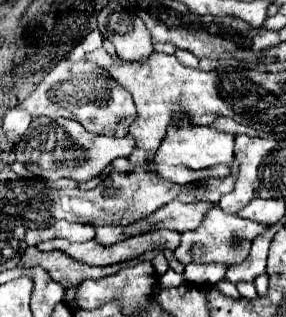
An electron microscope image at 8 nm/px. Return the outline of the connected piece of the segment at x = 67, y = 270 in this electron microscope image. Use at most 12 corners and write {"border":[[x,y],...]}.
{"border":[[28,247],[24,267],[44,267],[68,287],[110,275],[114,267],[92,267],[60,251]]}

